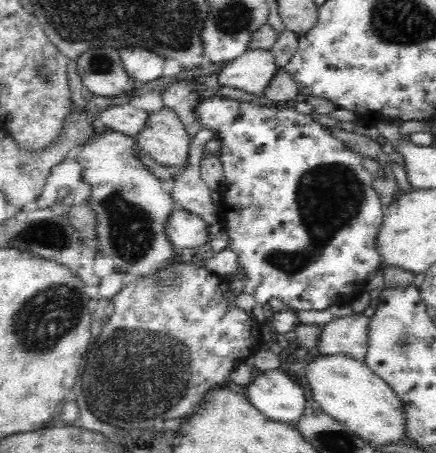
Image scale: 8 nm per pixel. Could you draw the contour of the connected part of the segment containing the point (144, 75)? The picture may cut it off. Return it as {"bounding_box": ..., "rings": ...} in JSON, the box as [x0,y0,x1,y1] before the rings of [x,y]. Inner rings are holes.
{"bounding_box":[120,47,165,86],"rings":[[[137,47],[120,51],[121,63],[133,80],[135,86],[147,85],[162,75],[165,59],[151,50]]]}

